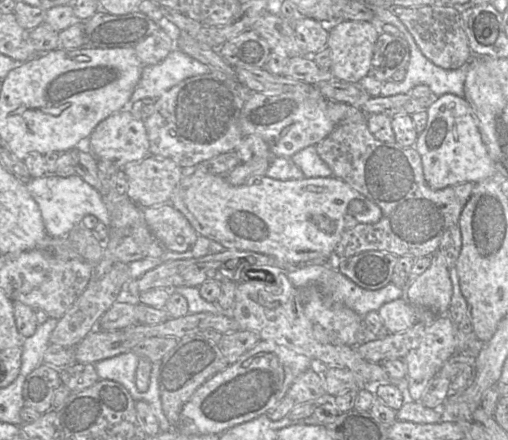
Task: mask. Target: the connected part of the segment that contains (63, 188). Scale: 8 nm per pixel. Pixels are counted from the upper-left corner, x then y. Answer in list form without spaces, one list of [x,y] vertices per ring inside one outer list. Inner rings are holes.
[[[47,173],[32,179],[26,188],[37,202],[48,235],[63,237],[75,226],[81,224],[86,215],[96,216],[104,225],[110,226],[111,215],[102,195],[78,175],[61,177]]]

